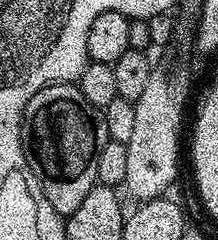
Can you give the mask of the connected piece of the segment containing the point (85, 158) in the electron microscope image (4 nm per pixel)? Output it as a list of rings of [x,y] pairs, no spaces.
[[[75,84],[48,85],[24,108],[20,138],[26,163],[50,199],[50,207],[67,219],[97,184],[98,151],[109,141],[103,112],[94,108]]]

